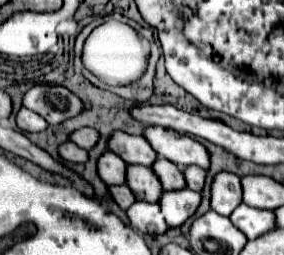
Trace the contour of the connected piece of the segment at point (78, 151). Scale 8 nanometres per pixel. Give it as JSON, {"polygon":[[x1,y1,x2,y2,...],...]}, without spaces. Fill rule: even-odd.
{"polygon":[[65,141,63,145,59,145,59,157,63,161,69,161,69,163,85,163,87,161,87,151,77,147,71,141]]}

